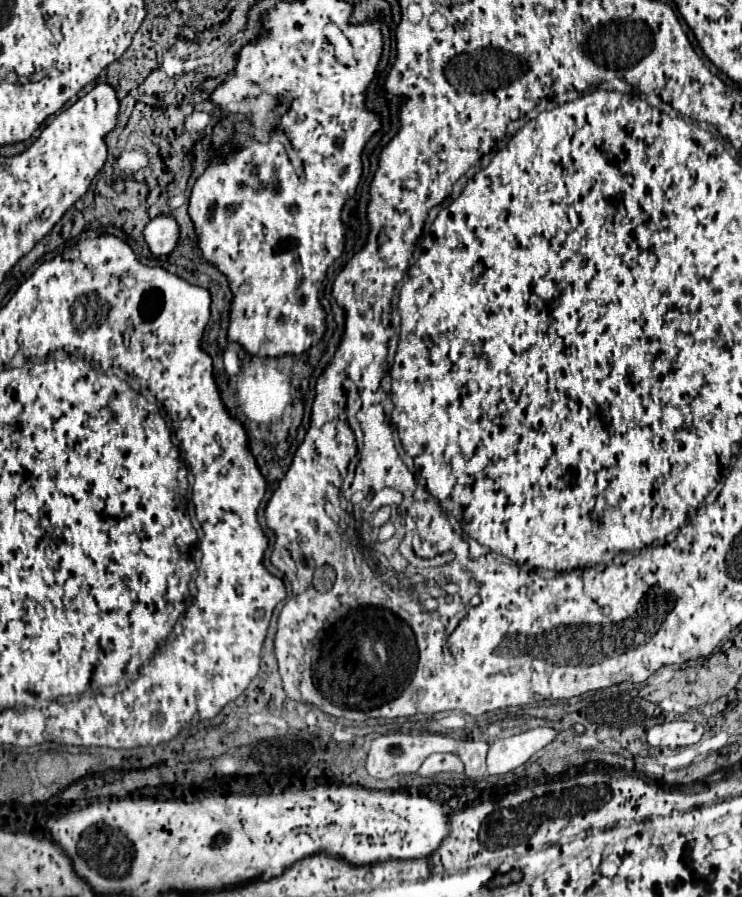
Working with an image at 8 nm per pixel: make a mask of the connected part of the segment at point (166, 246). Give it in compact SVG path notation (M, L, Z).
M158 215L144 229L144 239L154 255L170 253L176 247L178 237L180 227L172 215Z

